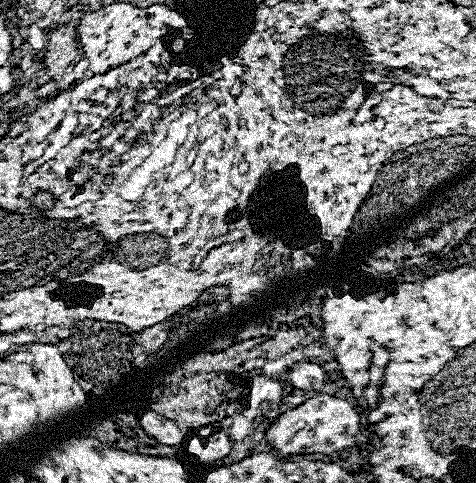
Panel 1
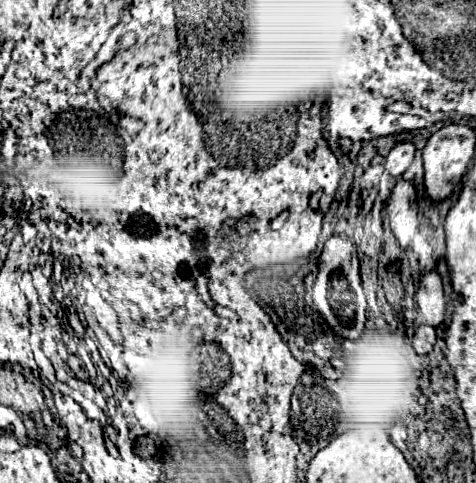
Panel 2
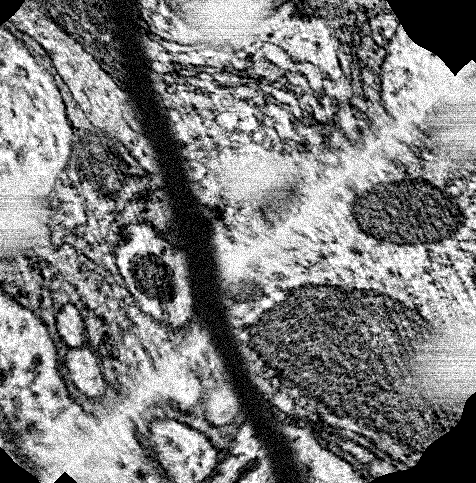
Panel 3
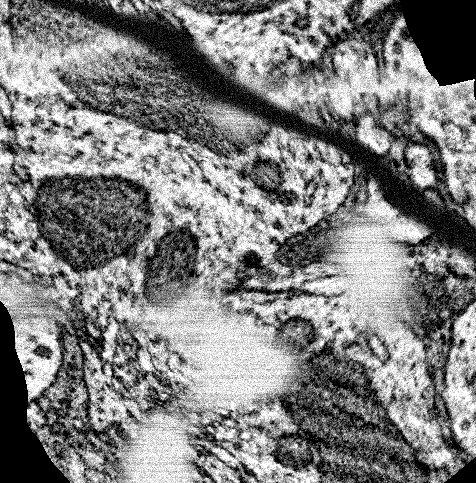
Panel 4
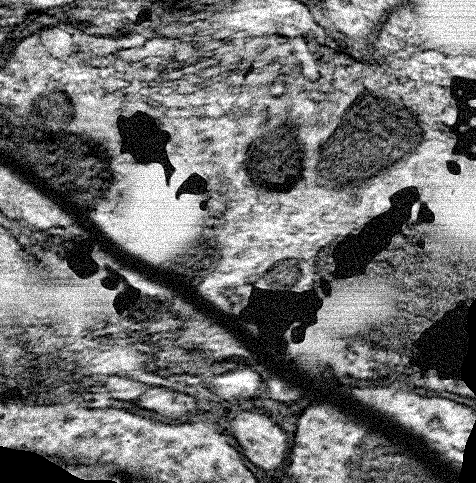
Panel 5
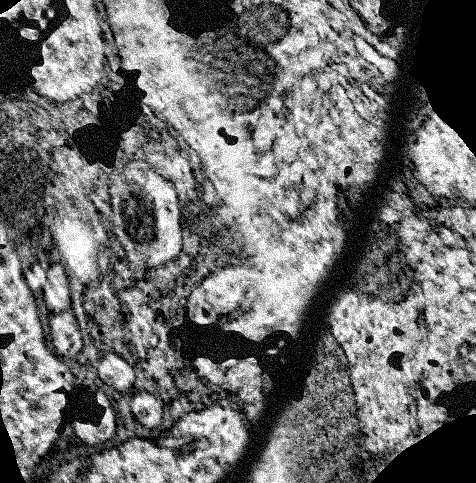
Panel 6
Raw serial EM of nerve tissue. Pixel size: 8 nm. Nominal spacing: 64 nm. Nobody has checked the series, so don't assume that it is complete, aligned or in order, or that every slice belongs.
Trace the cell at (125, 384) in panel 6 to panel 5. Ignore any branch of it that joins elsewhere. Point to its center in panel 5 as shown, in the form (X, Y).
(239, 385)

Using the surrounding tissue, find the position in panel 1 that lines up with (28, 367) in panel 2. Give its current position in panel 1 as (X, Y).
(86, 65)

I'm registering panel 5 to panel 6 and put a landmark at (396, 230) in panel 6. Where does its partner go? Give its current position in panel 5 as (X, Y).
(369, 95)

